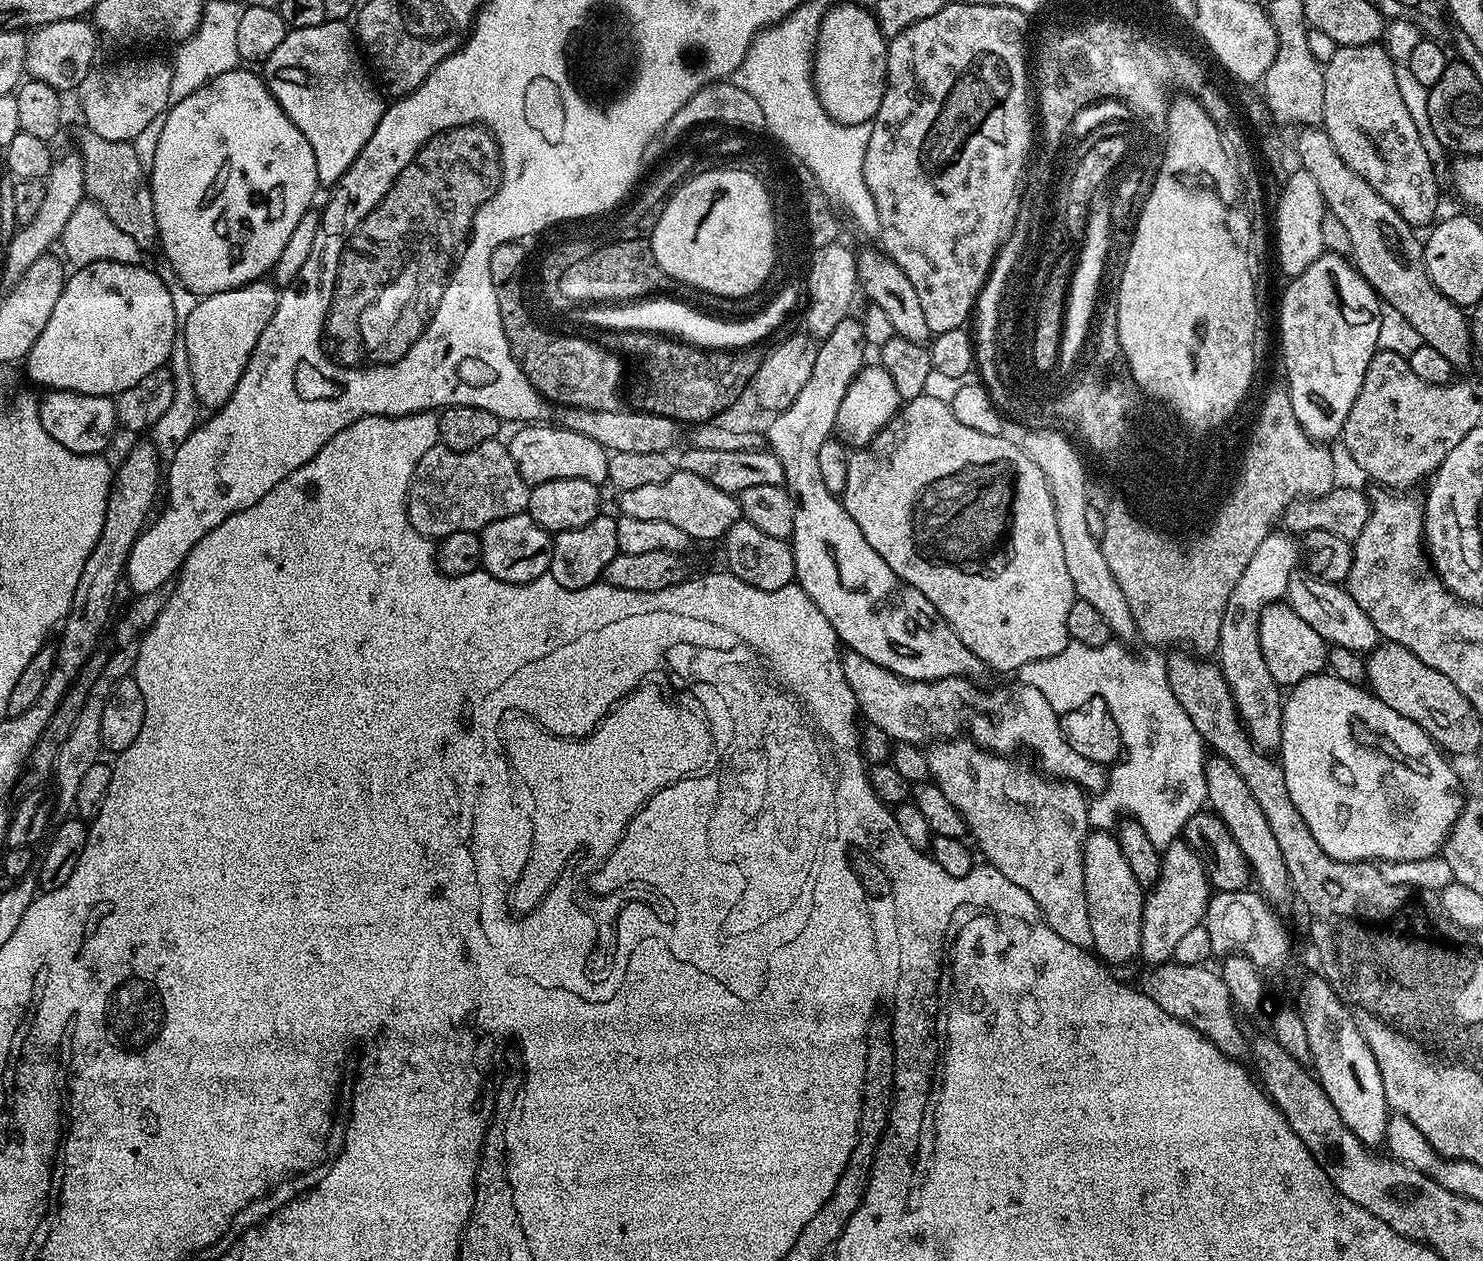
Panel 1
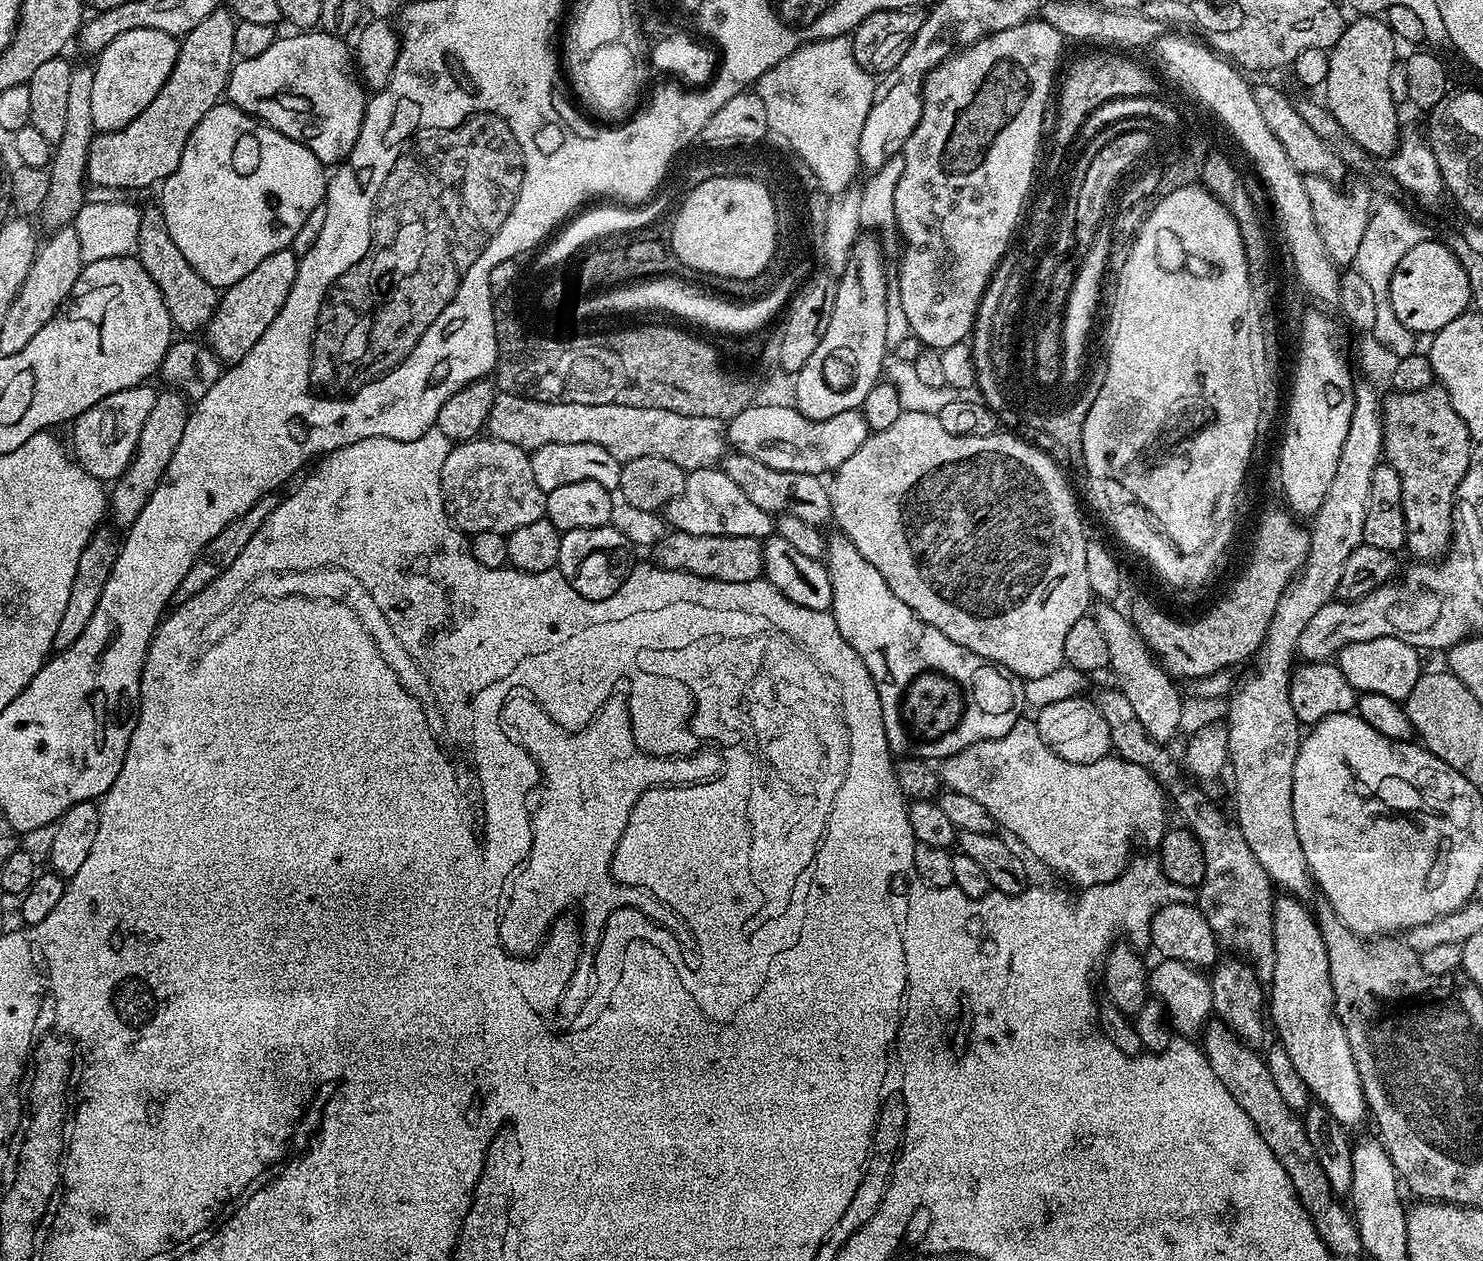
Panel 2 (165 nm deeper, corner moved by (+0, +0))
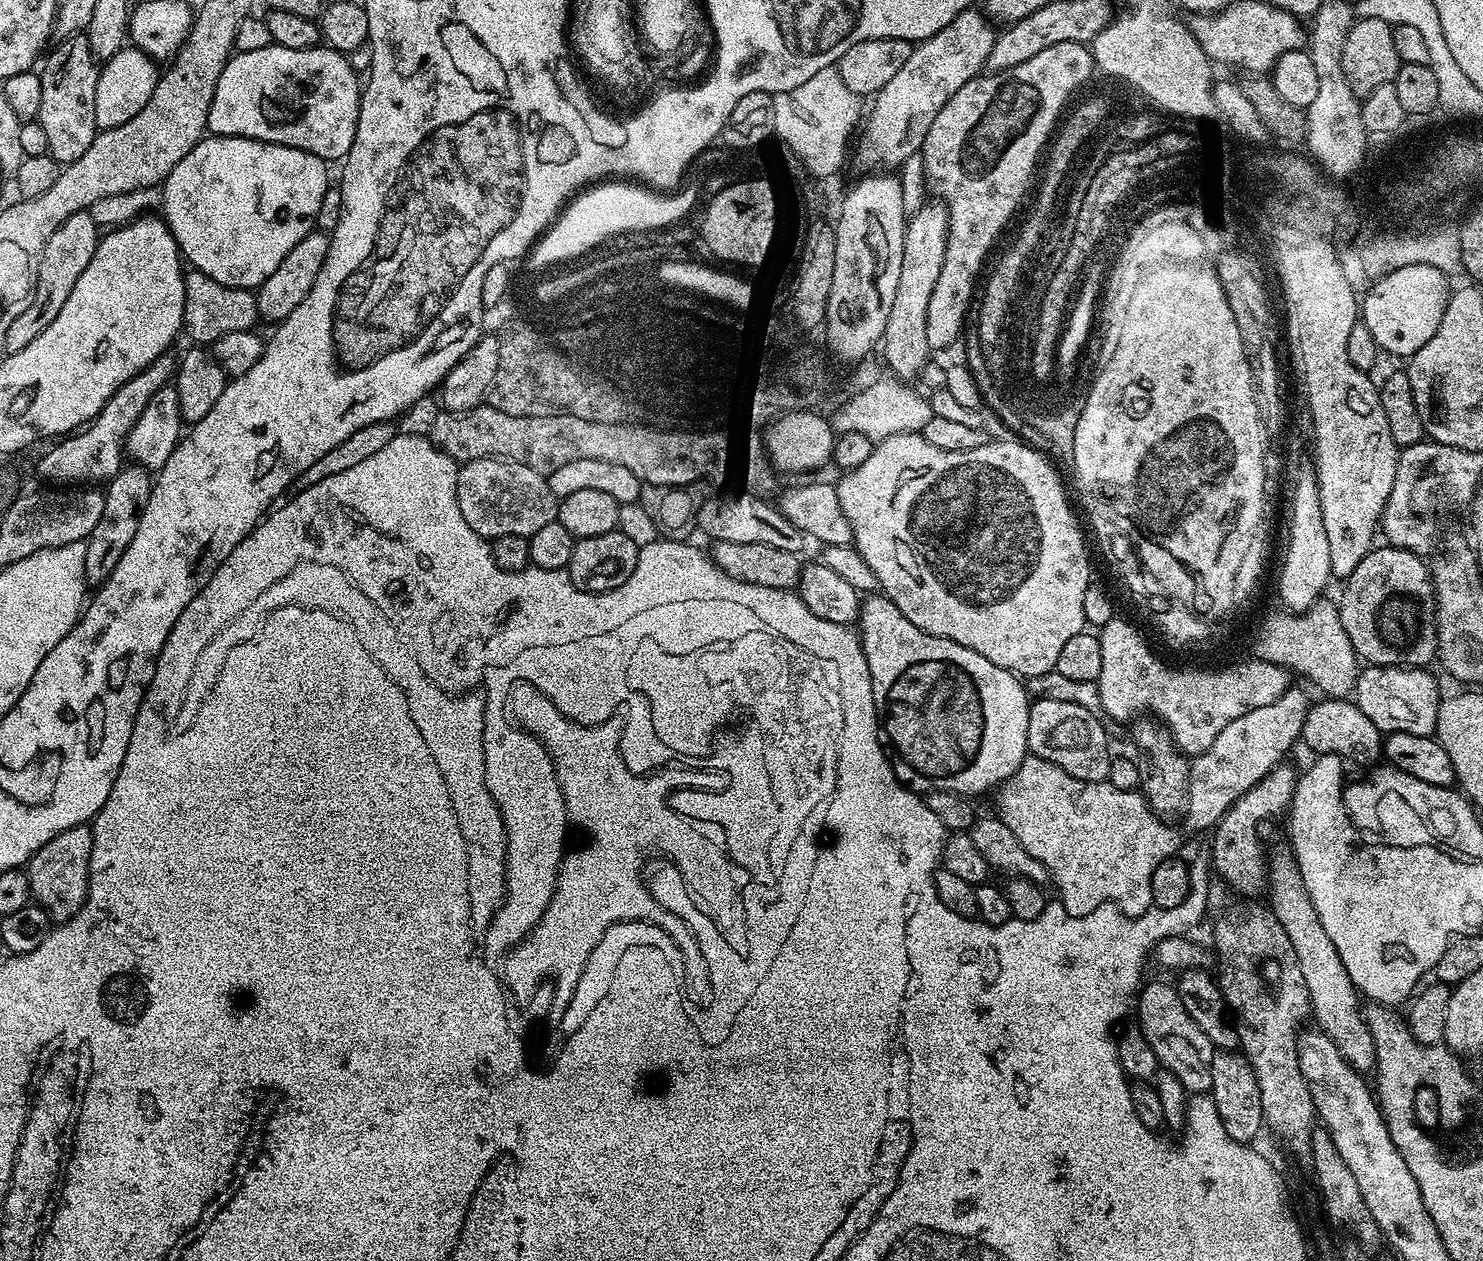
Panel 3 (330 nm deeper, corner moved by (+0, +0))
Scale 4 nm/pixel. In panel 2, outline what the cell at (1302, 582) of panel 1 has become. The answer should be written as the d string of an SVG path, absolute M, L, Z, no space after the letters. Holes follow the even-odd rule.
M1397 635L1375 636L1364 642L1345 644L1338 653L1338 663L1346 682L1350 682L1357 693L1373 692L1403 702L1408 699L1414 682L1418 682L1422 674L1420 656L1417 649L1402 642Z

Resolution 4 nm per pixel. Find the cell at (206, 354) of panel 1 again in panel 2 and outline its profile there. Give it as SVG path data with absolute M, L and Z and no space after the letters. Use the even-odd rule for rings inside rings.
M291 247L278 250L278 254L270 254L263 262L258 262L246 278L238 278L238 282L227 285L217 299L214 314L208 320L206 343L221 365L239 364L250 350L254 350L254 342L266 334L266 326L278 318L278 310L286 302L286 294L290 294L290 286L294 286L294 278L298 274L300 261Z

